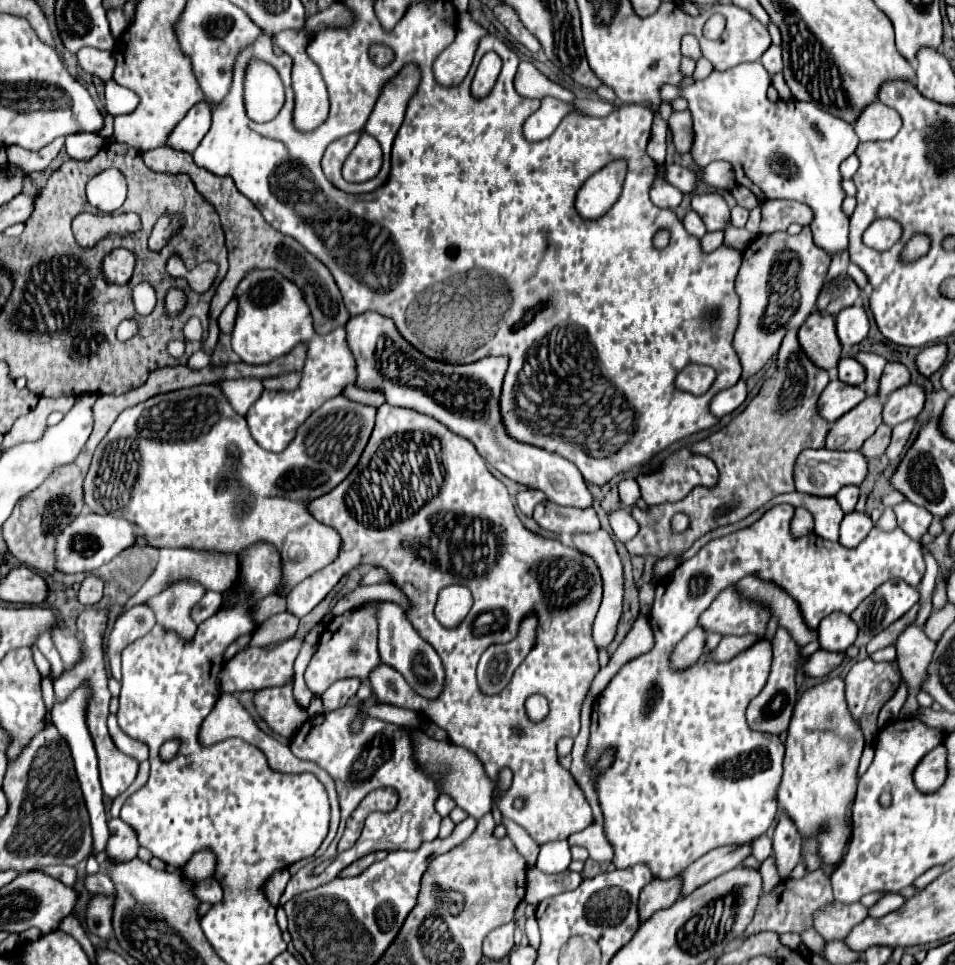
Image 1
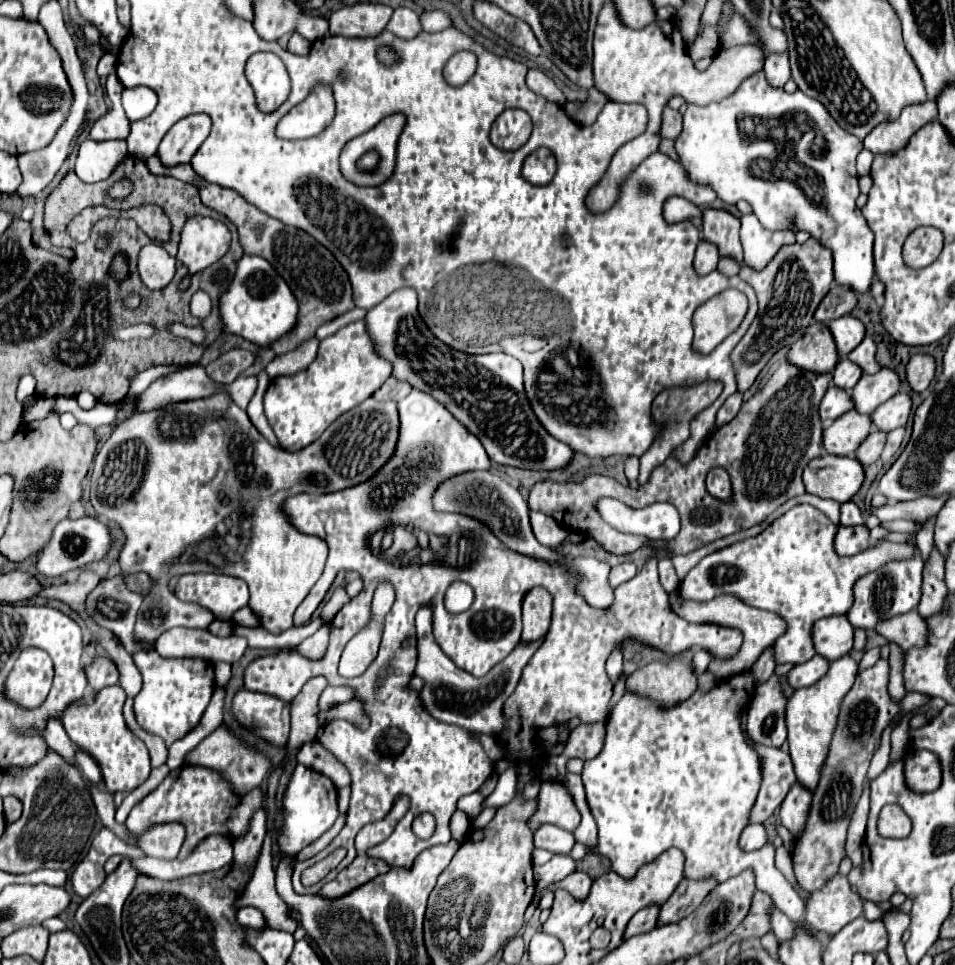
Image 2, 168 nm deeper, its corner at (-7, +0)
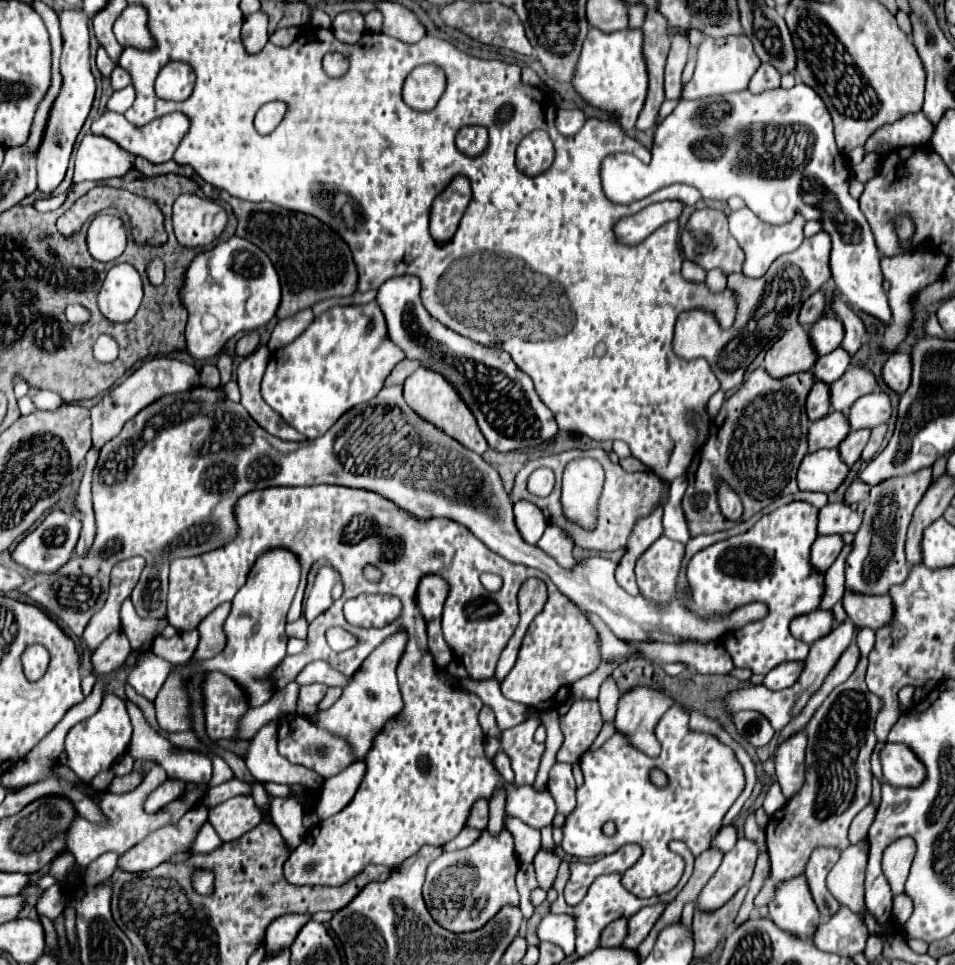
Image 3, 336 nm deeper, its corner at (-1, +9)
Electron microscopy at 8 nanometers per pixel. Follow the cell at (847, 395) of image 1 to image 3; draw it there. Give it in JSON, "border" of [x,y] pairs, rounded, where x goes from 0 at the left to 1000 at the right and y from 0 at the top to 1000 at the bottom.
{"border":[[[853,395],[847,411],[845,411],[845,430],[849,436],[864,432],[870,426],[870,405],[866,397]]]}

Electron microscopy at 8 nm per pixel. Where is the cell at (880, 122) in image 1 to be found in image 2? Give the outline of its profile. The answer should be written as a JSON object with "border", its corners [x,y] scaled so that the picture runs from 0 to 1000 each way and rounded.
{"border":[[[971,104],[969,108],[952,110],[937,126],[920,128],[918,133],[914,133],[914,137],[906,141],[904,149],[914,160],[941,158],[950,151],[950,147],[962,133],[971,131],[977,124],[981,124],[981,108],[977,108],[975,104]]]}

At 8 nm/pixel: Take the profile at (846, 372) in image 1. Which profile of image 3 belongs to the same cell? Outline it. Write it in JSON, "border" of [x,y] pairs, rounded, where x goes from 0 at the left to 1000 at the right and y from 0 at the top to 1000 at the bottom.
{"border":[[[881,360],[874,362],[870,368],[862,368],[855,372],[853,380],[851,380],[851,387],[855,393],[864,395],[866,399],[876,395],[889,380],[891,376],[891,370],[887,368],[887,364],[883,364]]]}

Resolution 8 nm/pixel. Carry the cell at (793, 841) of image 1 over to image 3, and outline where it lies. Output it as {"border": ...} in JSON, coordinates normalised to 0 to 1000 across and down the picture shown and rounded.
{"border":[[[835,760],[820,768],[812,778],[814,811],[822,828],[828,828],[843,811],[843,760]]]}

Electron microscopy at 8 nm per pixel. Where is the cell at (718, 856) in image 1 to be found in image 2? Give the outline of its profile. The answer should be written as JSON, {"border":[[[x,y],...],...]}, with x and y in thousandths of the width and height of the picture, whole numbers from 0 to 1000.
{"border":[[[719,910],[717,916],[713,916],[713,920],[709,920],[709,924],[692,939],[688,960],[707,958],[707,955],[715,953],[717,949],[721,949],[736,935],[736,931],[745,924],[745,920],[749,916],[751,916],[749,912],[728,914],[728,912]]]}

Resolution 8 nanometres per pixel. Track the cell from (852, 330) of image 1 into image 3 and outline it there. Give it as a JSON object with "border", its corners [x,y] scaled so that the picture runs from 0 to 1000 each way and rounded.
{"border":[[[860,328],[855,335],[849,337],[847,347],[849,347],[849,353],[851,353],[851,360],[853,360],[855,368],[866,368],[881,358],[883,335],[879,335],[879,331]]]}

